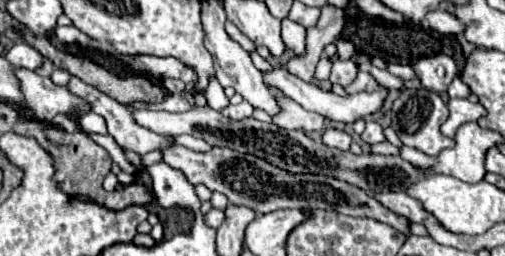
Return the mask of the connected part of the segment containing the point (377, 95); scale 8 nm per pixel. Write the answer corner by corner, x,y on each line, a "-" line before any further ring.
277,68
273,72
265,72
263,76
265,76
267,86
273,86
273,88
281,90
285,96
299,102
305,110
313,110
313,112
321,114
323,118
329,118
331,122
341,122
341,124
353,124
359,118
365,118
365,116
371,116
371,114
379,112
383,108
385,98
389,96
389,88
385,88
385,86
381,86
375,92
357,92
357,94
349,94
349,96
337,96
329,90
321,90
315,84
301,82
299,78
293,78
293,74
285,74
285,70
281,70
281,68

